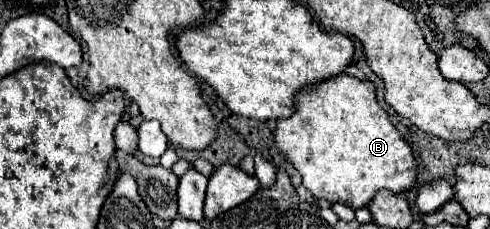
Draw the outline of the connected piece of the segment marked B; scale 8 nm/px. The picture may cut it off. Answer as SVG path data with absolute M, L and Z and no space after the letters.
M339 74L327 78L327 82L317 82L313 86L305 86L295 96L295 112L289 118L277 120L277 128L273 132L275 148L283 154L283 158L293 164L303 176L303 186L315 196L327 202L341 202L351 206L353 210L369 206L371 198L379 190L405 192L415 184L415 158L409 144L389 122L387 112L377 104L375 86L369 80L359 80L349 74Z

